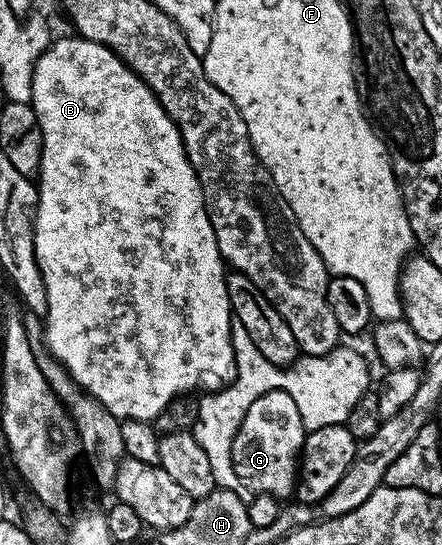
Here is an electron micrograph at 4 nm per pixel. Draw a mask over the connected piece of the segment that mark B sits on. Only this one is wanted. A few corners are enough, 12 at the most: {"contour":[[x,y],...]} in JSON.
{"contour":[[123,58],[35,62],[46,350],[110,415],[235,377],[175,122]]}

